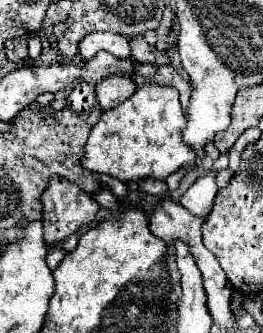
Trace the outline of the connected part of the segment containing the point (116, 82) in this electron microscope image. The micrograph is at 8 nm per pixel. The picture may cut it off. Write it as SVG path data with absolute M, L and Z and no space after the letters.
M111 74L97 84L97 102L103 110L107 110L107 108L113 108L115 104L121 104L123 100L127 100L131 96L131 92L135 92L135 82L131 84L129 76Z

